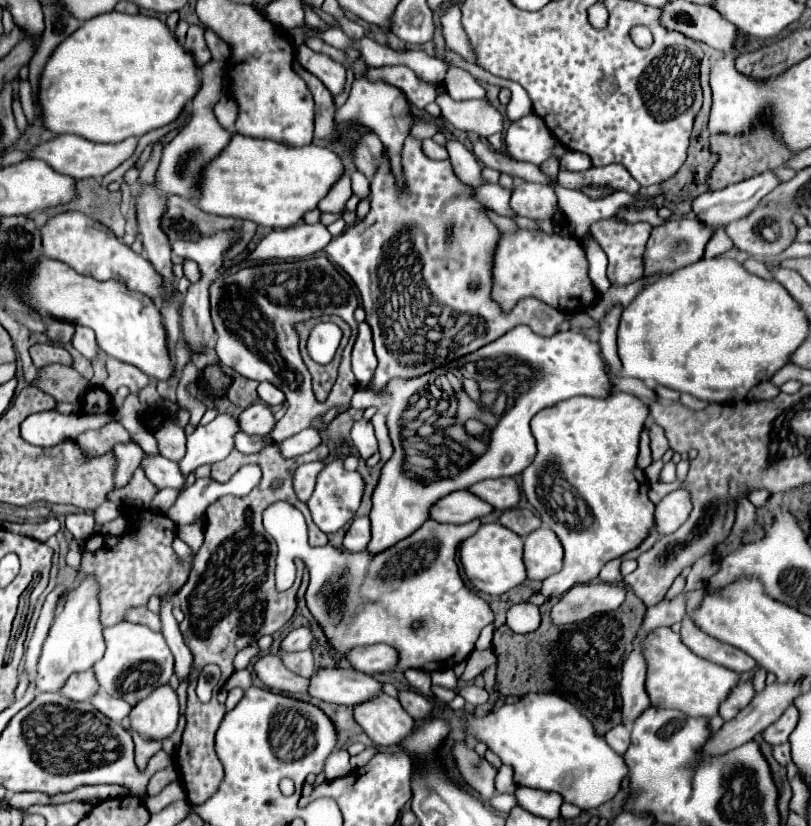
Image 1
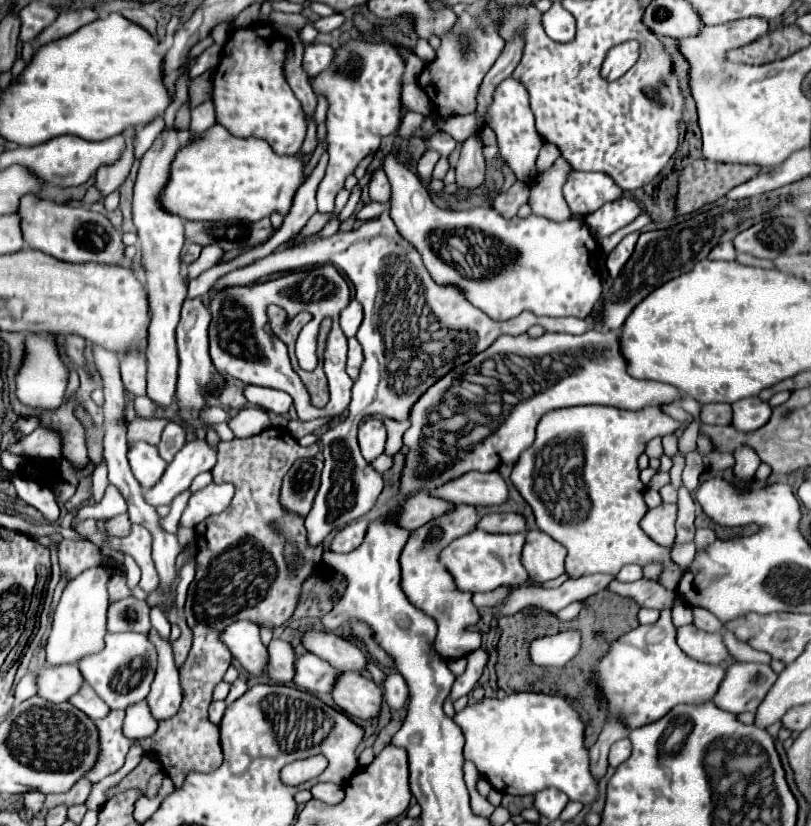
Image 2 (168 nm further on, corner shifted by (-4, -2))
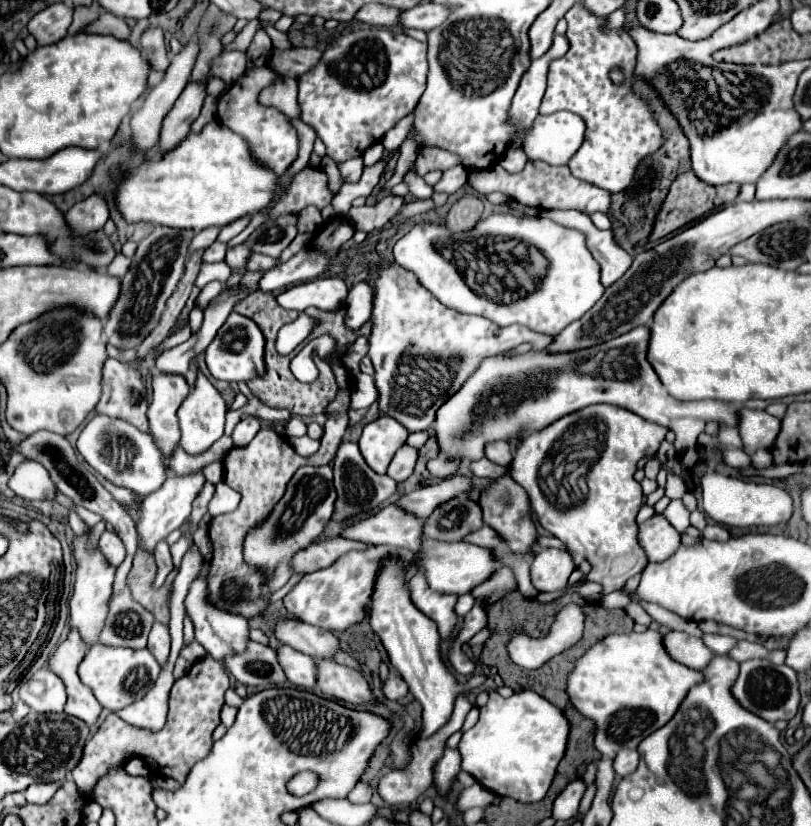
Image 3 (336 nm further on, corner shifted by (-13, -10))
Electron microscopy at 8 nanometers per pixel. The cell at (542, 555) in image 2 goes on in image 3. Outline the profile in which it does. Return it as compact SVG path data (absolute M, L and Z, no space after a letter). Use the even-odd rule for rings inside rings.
M545 548L533 560L531 582L539 592L563 590L573 570L575 570L575 564L565 550Z

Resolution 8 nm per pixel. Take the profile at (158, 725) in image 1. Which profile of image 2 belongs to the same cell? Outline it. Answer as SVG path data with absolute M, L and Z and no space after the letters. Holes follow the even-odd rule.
M154 628L148 632L148 640L156 646L158 652L158 668L156 678L152 682L152 690L148 694L148 706L156 720L166 720L176 714L182 702L178 668L174 664L172 646L168 640L164 640Z

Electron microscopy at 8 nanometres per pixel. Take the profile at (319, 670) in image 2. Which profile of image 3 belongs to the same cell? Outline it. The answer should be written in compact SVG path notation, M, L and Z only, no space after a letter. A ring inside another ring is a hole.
M291 646L277 648L279 662L287 674L287 680L293 686L313 690L317 684L317 666L313 666L313 658L293 650Z

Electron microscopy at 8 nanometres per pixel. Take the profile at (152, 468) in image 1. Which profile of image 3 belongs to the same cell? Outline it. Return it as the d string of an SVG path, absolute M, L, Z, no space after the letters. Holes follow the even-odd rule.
M105 414L93 416L91 422L83 428L83 432L77 440L77 450L111 484L133 490L143 496L151 494L153 490L159 490L161 484L165 482L165 478L169 476L165 456L161 454L161 450L157 450L157 444L153 442L151 434L139 432L129 422L111 420Z

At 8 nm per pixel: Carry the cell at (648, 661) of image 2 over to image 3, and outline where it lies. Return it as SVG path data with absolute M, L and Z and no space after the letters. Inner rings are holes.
M647 630L643 634L611 634L597 642L569 674L567 692L573 706L597 722L597 750L615 758L617 750L637 748L641 740L665 726L697 682L705 682L705 676L673 662L663 646L663 634Z

